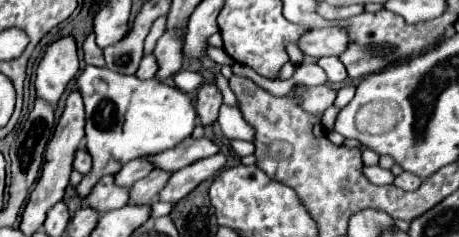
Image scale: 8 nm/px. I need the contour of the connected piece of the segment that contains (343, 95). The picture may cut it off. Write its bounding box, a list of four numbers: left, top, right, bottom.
[335,84,355,108]

